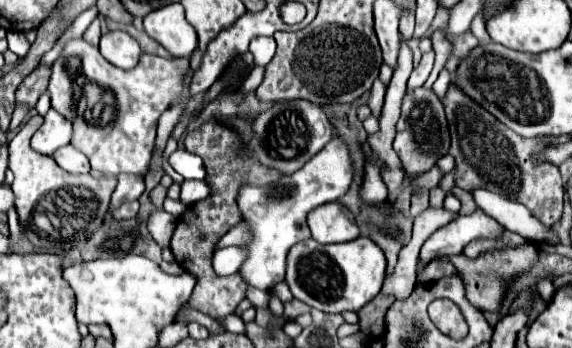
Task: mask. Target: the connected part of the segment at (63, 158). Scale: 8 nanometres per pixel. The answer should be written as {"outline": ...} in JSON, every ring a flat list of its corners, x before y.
{"outline":[[72,145,60,147,54,153,54,161,68,173,90,173,90,165,88,165,86,155]]}

